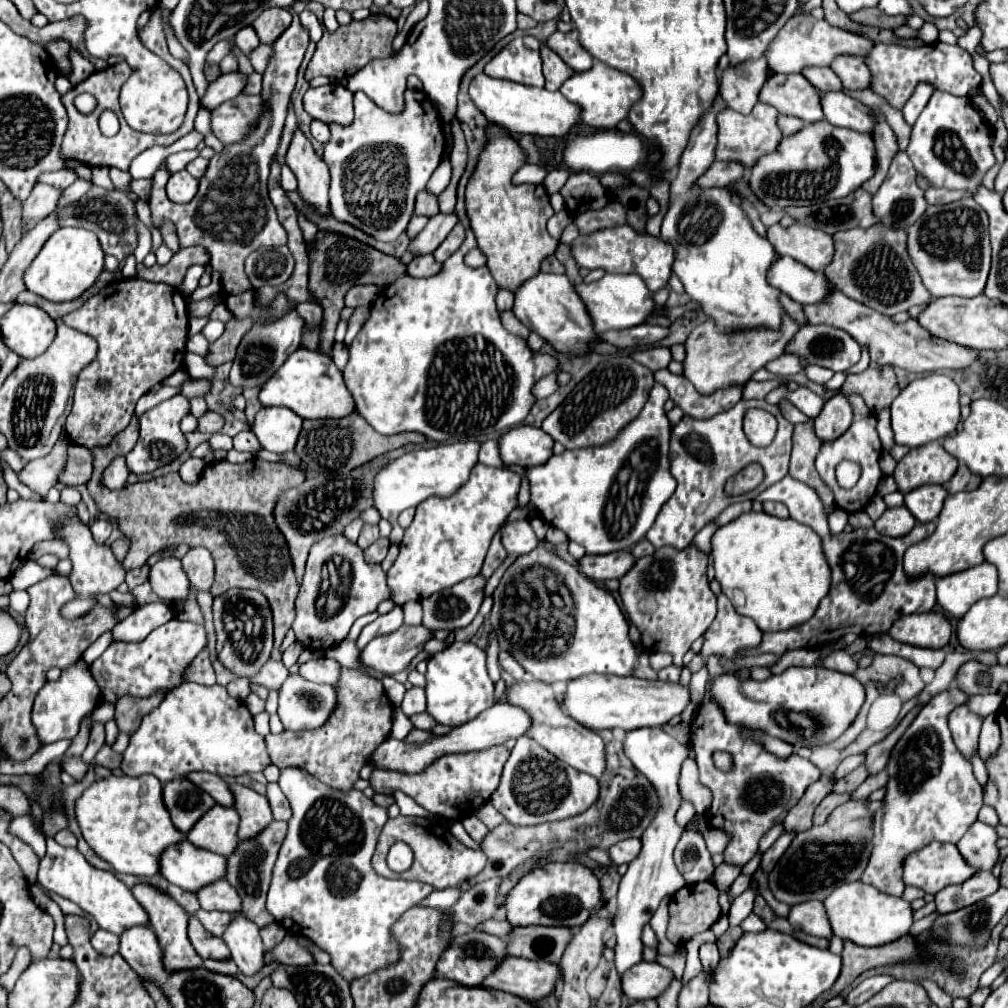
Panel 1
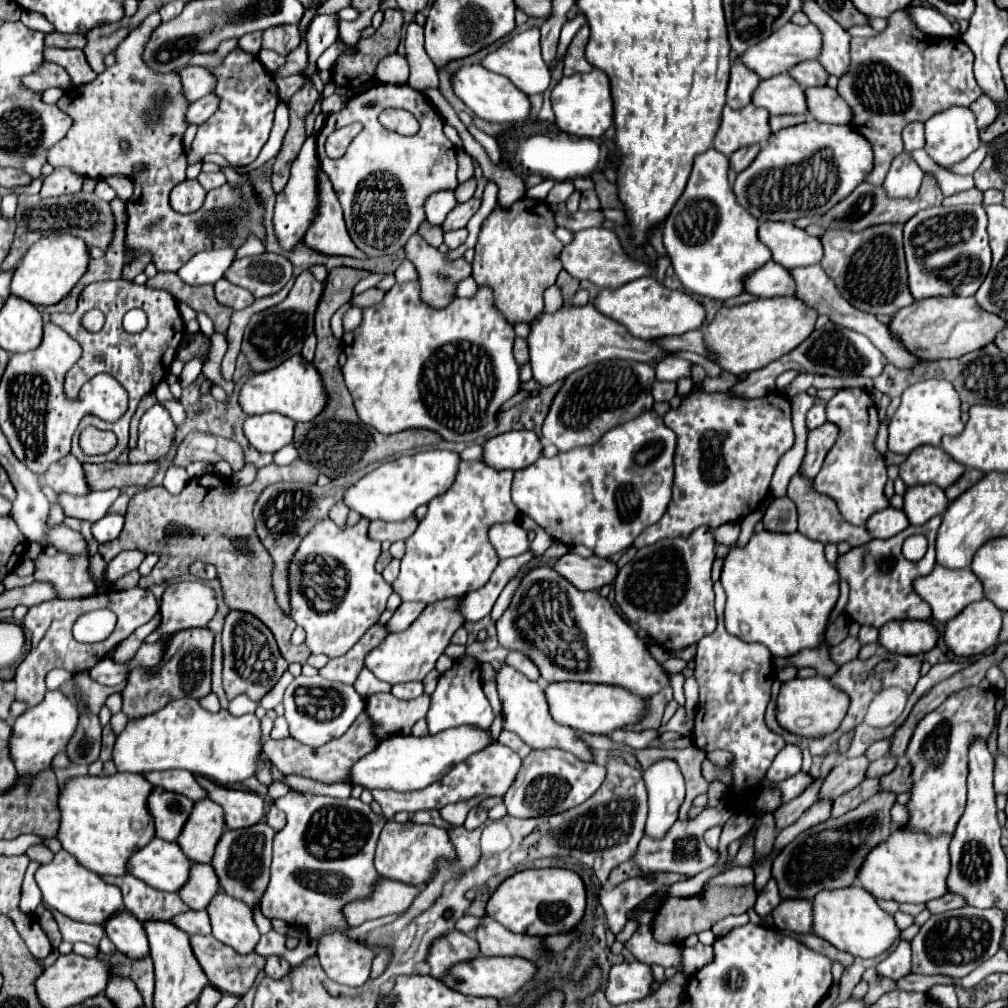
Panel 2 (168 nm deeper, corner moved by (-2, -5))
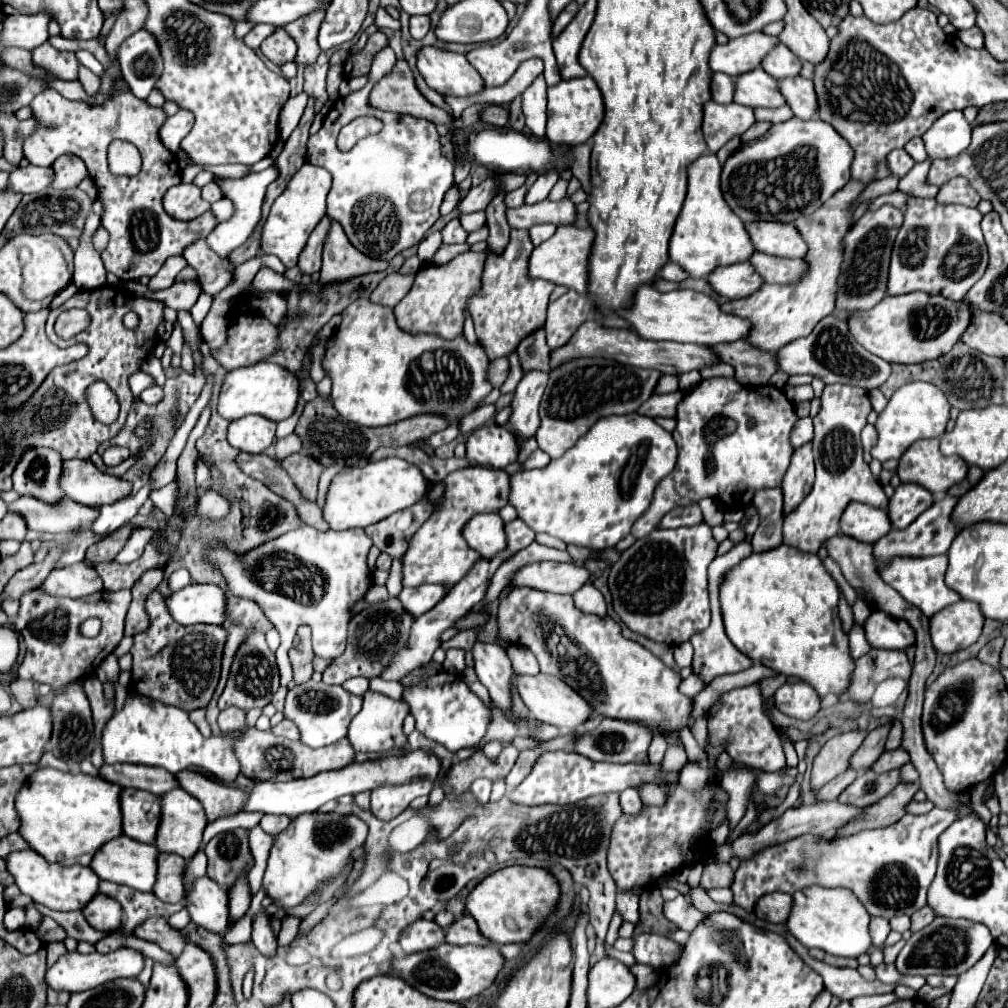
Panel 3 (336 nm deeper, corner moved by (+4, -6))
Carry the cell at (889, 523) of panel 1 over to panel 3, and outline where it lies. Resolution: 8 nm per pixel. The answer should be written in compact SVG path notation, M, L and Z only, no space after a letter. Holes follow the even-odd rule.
M849 503L845 515L841 517L841 533L865 543L875 543L889 531L891 523L887 511L869 507L865 503Z

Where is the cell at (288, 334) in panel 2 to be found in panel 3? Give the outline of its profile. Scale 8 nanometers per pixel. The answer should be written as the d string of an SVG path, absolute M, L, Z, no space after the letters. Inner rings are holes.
M329 217L321 219L321 223L313 229L313 233L307 239L307 245L303 247L301 255L299 255L299 269L301 273L315 273L321 269L321 249L323 249L323 239L327 235L329 229Z

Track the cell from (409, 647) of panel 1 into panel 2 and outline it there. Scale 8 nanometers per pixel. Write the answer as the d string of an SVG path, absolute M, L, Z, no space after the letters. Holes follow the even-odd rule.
M463 596L457 598L447 598L443 602L433 602L429 604L423 614L405 630L397 634L389 634L387 640L383 640L375 650L371 650L365 658L365 666L383 682L387 684L397 684L397 682L411 682L411 680L423 680L427 672L435 668L437 658L443 654L443 650L449 646L451 636L455 634L457 628L463 626L463 616L461 616L461 600Z

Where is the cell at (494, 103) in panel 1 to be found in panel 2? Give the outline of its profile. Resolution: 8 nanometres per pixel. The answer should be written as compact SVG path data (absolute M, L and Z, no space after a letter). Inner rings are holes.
M481 64L461 66L451 76L451 86L453 86L453 92L457 94L457 98L463 100L469 110L473 110L479 118L483 118L487 122L523 122L525 116L529 114L527 96L523 96L523 92L517 90L511 80L483 68Z

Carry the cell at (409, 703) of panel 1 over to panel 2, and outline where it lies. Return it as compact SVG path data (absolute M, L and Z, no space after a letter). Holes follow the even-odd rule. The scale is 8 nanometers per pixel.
M403 682L403 684L393 684L391 686L391 694L395 694L397 698L403 700L411 700L423 694L423 684L421 682Z

